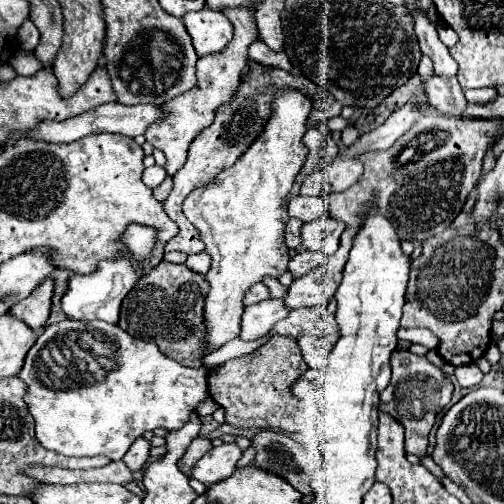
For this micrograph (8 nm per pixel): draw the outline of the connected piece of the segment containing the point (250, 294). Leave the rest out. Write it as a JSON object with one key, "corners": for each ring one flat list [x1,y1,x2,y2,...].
{"corners":[[258,282,258,284,254,284,248,292,246,292,246,296,244,296,244,304,246,306,250,306,250,304,256,304,256,302,262,302,262,300,266,300,268,298,268,288,262,284,262,282]]}

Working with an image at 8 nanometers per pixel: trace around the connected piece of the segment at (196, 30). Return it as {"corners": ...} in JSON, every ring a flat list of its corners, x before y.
{"corners":[[204,8,200,12,188,12,182,22,192,36,192,44,198,56,224,50,234,34,232,22,228,22,220,10]]}

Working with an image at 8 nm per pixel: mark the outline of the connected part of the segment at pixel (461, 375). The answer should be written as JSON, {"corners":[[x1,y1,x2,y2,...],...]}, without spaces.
{"corners":[[476,364,458,366,454,374,456,374,456,380,458,380,458,384,462,388,474,388,474,386,478,386,480,380,482,380,482,376,484,376]]}

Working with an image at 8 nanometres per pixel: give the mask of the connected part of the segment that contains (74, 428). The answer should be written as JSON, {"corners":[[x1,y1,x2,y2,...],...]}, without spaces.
{"corners":[[62,320,46,326,44,334,30,348,18,376,28,386,28,396,24,400,36,422,38,442,46,450,78,458,108,456,110,460,122,460,132,440,156,428,182,428,182,424,188,422,188,412,194,412,196,404,208,398,204,368,186,368,164,356,156,344,136,340,120,326,100,320]]}

